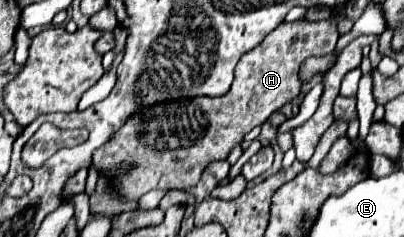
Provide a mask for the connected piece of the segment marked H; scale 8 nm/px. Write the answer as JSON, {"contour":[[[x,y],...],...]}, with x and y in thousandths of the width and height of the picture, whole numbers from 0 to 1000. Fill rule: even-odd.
{"contour":[[[824,80],[785,89],[785,97],[765,97],[765,89],[696,97],[686,122],[676,122],[641,181],[636,207],[606,224],[606,241],[592,257],[592,274],[582,291],[582,342],[577,342],[562,401],[418,418],[418,426],[374,443],[369,460],[319,485],[314,511],[270,578],[270,595],[230,646],[230,696],[240,705],[240,722],[255,713],[260,730],[270,730],[270,747],[290,747],[290,781],[300,781],[300,797],[309,797],[309,814],[319,814],[319,831],[354,831],[364,806],[389,797],[389,789],[394,797],[423,789],[423,797],[468,806],[478,781],[493,772],[498,730],[507,722],[507,705],[517,688],[562,671],[567,637],[597,603],[601,570],[611,570],[626,536],[651,527],[676,468],[696,460],[705,435],[740,409],[745,342],[740,342],[735,308],[740,308],[745,266],[760,241],[819,224],[834,190],[834,165],[839,165],[839,131],[834,131],[834,97]],[[240,662],[280,662],[280,671],[295,671],[295,688],[280,696],[285,722],[275,722],[275,705],[245,696]]]}

